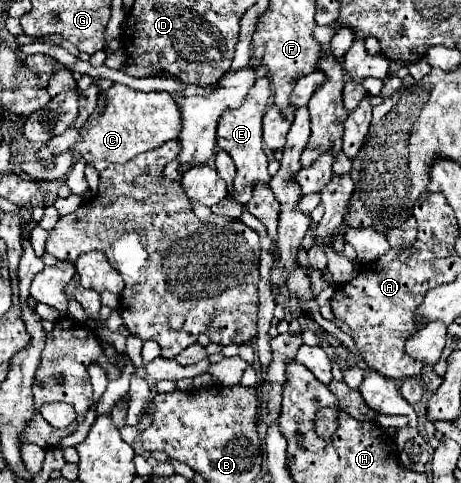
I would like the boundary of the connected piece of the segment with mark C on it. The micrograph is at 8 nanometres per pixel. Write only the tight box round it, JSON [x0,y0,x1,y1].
[74,84,182,172]

